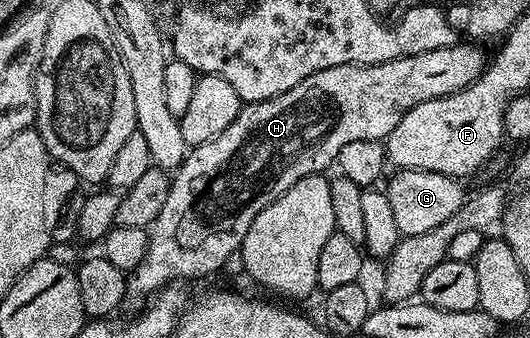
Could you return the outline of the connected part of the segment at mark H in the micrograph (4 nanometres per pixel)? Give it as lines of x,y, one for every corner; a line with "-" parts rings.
456,41
453,46
446,47
445,49
433,49
429,53
417,53
413,57
401,57
400,59
385,61
384,63
369,65
368,67
337,65
329,69
321,69
317,73
305,77
305,81
301,81
301,85
293,85
293,89
289,89
277,97
266,99
260,103
249,103
240,106
233,125
229,125
229,129
225,129
225,133
213,137
213,141
205,141
201,145
190,148
183,159
183,164
171,175
169,197
165,197
165,205
161,208
161,213
157,213
157,221
151,223
147,236
147,252
141,261
141,265
137,265
135,270
130,272
127,280
128,292
132,296
143,295
142,297
150,297
155,292
160,291
161,288
174,284
176,281
203,279
206,275
211,275
214,271
221,270
234,255
236,258
237,252
243,246
245,233
249,233
249,225
253,225
257,213
261,213
261,209
265,209
265,205
277,201
277,197
281,197
281,193
285,193
285,189
289,189
297,181
301,181
301,177
326,172
328,170
326,167
330,163
332,166
338,160
341,149
345,149
345,145
349,145
353,141
386,140
387,135
393,133
393,129
397,129
397,121
401,121
401,117
405,117
405,113
409,113
409,109
413,109
418,103
452,95
461,89
465,89
473,80
478,79
483,74
485,66
483,51
479,47
482,46
476,45
471,41

